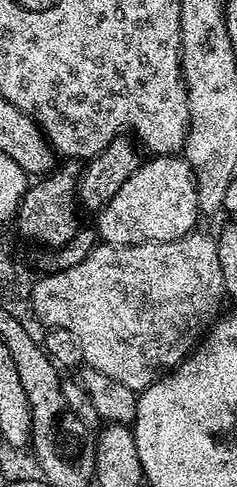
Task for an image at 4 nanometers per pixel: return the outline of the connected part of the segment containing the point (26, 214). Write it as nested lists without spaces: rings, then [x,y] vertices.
[[[71,158],[65,159],[52,172],[37,179],[25,189],[20,197],[20,206],[16,215],[19,232],[26,238],[40,242],[49,249],[60,248],[76,236],[80,227],[78,221],[77,194],[83,163]]]

